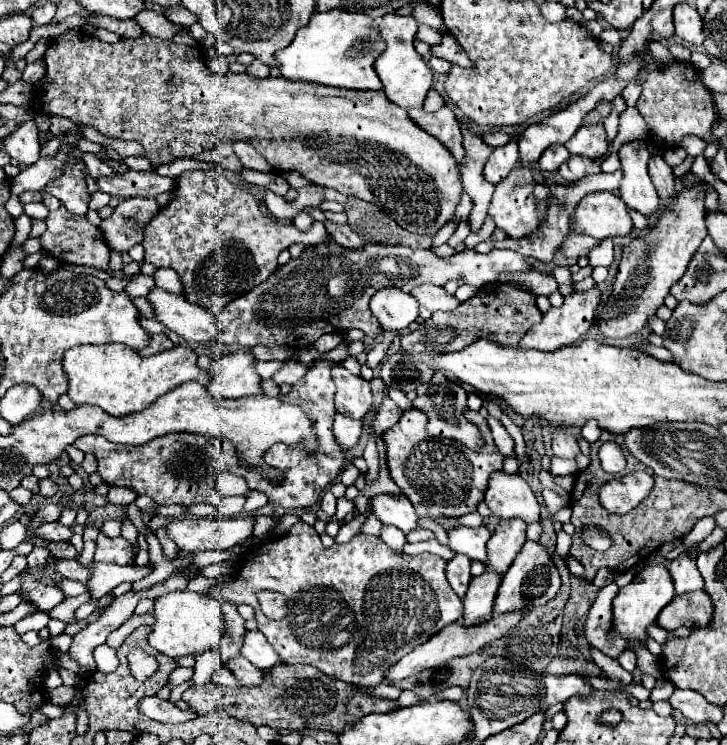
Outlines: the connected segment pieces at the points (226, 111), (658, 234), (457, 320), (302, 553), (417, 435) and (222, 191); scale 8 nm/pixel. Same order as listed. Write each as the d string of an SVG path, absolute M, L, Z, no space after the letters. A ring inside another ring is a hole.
M179 30L179 34L173 38L173 40L159 40L159 38L153 38L149 34L143 34L141 38L121 38L119 42L115 44L105 44L97 38L91 38L89 34L85 32L65 32L57 38L53 38L49 42L49 48L45 52L45 64L47 64L47 78L51 80L51 86L41 94L41 104L43 104L43 110L45 114L57 114L57 116L67 116L71 118L75 124L91 124L93 128L97 128L99 132L103 132L105 136L109 138L119 138L124 141L135 141L139 142L143 148L145 148L145 156L151 160L153 166L159 166L159 164L167 164L175 158L191 158L195 154L201 154L209 148L213 148L217 144L217 138L225 138L225 140L243 140L243 142L249 142L267 162L269 166L275 170L275 172L299 172L301 176L305 174L305 178L313 180L315 184L319 186L329 186L329 188L335 188L347 196L357 196L361 200L367 200L375 206L379 206L383 212L387 212L399 226L403 226L405 230L413 232L413 234L425 234L425 236L435 236L447 222L451 222L455 218L455 212L457 212L457 206L461 202L461 196L465 194L465 188L463 188L463 180L461 180L461 170L453 158L453 154L433 136L429 136L425 130L421 130L405 112L405 108L393 104L391 100L387 100L385 92L377 90L343 90L343 88L329 88L329 86L321 86L321 84L311 84L311 82L291 82L291 80L285 80L285 78L275 78L275 76L269 76L265 80L259 80L259 78L251 78L247 74L227 74L227 76L219 76L215 72L211 72L211 68L207 66L207 62L203 60L203 50L201 46L187 34L187 30ZM303 140L307 142L307 146L313 146L313 160L315 160L315 166L313 166L313 160L307 160L305 166L305 172L303 172ZM331 146L333 150L337 150L337 158L329 158L329 152L331 152ZM321 152L327 152L325 158L321 158Z
M703 188L679 192L677 198L673 198L673 202L665 206L661 220L651 228L649 234L639 236L631 240L627 246L623 246L623 256L619 262L619 272L611 296L607 304L599 308L601 314L595 320L595 326L603 336L619 340L643 332L649 318L653 318L657 310L663 306L669 288L685 274L691 256L707 236L705 228L707 210L703 206L705 194L707 190Z
M493 282L489 286L479 288L479 292L467 300L461 302L451 312L433 312L433 316L423 322L415 332L401 338L401 346L407 352L457 352L471 342L485 338L503 346L517 346L519 340L525 336L525 332L541 322L541 310L537 308L537 296L529 290L511 284L511 282Z
M297 522L285 536L261 540L247 552L245 562L233 576L221 580L221 584L209 588L205 594L217 594L231 604L249 604L255 614L261 614L257 600L257 592L261 590L281 592L289 598L289 614L283 620L257 620L259 630L285 664L311 664L331 678L359 686L377 686L383 682L387 666L427 642L445 626L457 622L463 614L463 604L445 578L443 558L433 554L393 554L379 536L365 534L357 534L347 544L323 548L315 528L305 522Z
M407 410L399 422L383 432L387 446L387 468L393 482L405 492L411 504L417 508L417 514L423 516L463 516L477 510L477 504L483 502L483 494L489 486L491 474L503 468L503 456L497 450L487 420L473 410L467 410L465 416L481 428L485 438L485 448L473 452L457 440L433 438L425 430L425 414L421 410Z
M187 170L175 180L173 198L167 206L163 206L145 226L143 232L143 248L145 262L155 264L157 268L173 268L185 286L185 300L211 308L211 306L227 306L233 298L249 292L253 286L259 286L269 278L269 274L277 268L277 256L293 244L319 244L328 240L328 232L321 222L314 222L307 231L297 230L293 222L281 222L271 214L265 214L261 202L249 192L233 186L223 174L217 170Z

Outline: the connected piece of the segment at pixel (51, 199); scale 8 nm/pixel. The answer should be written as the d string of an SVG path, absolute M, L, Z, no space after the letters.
M51 194L43 196L43 204L47 206L49 216L45 218L47 230L41 236L41 250L47 252L49 256L57 258L59 262L85 264L85 266L95 266L95 268L107 270L109 246L107 246L101 230L97 226L93 226L85 216L75 216L75 214L67 212L65 206L61 206L61 202L55 196L51 196Z

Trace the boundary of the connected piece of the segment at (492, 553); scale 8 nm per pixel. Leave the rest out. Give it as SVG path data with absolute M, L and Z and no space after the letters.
M499 522L497 530L493 532L491 540L487 542L487 570L493 570L497 574L505 574L505 570L511 566L517 550L525 542L525 522Z

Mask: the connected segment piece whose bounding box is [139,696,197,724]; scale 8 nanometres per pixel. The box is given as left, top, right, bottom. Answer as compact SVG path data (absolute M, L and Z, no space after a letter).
M145 696L139 700L139 710L149 716L151 720L157 720L157 722L167 722L167 724L179 724L179 722L187 722L191 720L193 716L197 716L195 712L183 712L181 708L177 708L175 704L171 702L165 702L165 700L159 700L157 696Z

